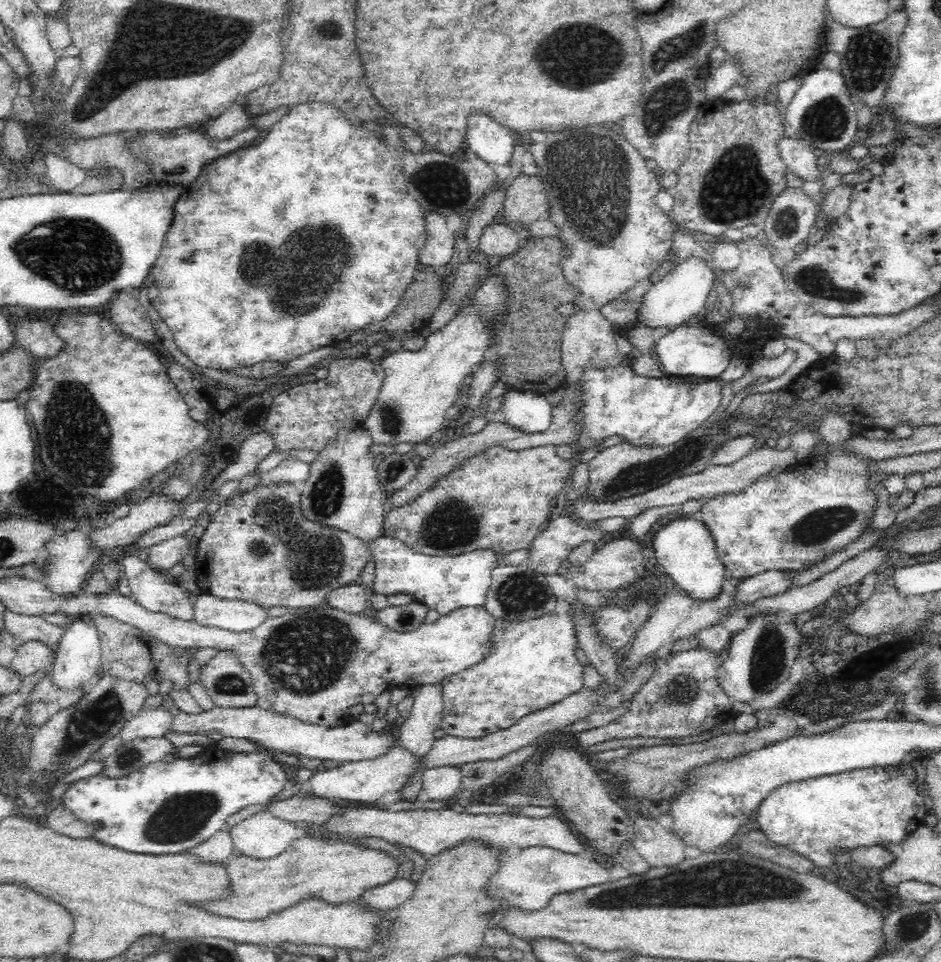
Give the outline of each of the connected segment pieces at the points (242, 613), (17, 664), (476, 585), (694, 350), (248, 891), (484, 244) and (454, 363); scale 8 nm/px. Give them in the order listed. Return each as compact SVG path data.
M201 592L192 596L192 620L201 626L232 632L246 632L260 625L267 613L242 600L224 600Z
M40 640L21 642L10 667L22 678L33 675L49 668L56 651L57 647L46 645Z
M384 536L369 541L368 550L375 564L373 592L386 597L390 594L410 594L415 602L435 609L440 615L458 608L482 606L491 587L493 569L500 564L500 556L492 551L477 550L458 556L426 556L410 551L396 539Z
M687 324L673 331L666 332L658 341L657 353L661 363L666 369L666 374L674 376L698 376L717 379L724 374L729 360L726 342L720 336L710 333L708 329Z
M306 836L293 840L282 854L274 858L258 860L233 855L220 863L220 867L226 873L227 892L212 901L186 903L214 916L258 921L308 900L318 900L330 906L344 905L347 901L356 902L368 888L392 881L397 871L396 863L386 853L350 843L326 842Z
M495 221L485 227L478 238L478 250L488 256L500 255L508 257L516 252L523 243L522 237L509 225Z
M490 281L477 290L473 307L466 307L464 312L459 317L455 317L446 328L429 335L426 338L426 344L418 349L418 352L403 349L387 357L376 358L384 371L384 380L378 390L378 396L370 410L370 415L363 423L371 432L374 444L394 445L400 442L410 442L415 445L427 441L431 434L436 434L438 430L444 428L447 417L451 413L452 403L456 400L460 390L460 382L478 367L478 362L482 360L490 344L490 341L486 339L486 329L482 327L482 312L494 312L498 300L502 300L502 295L498 291L498 283Z

